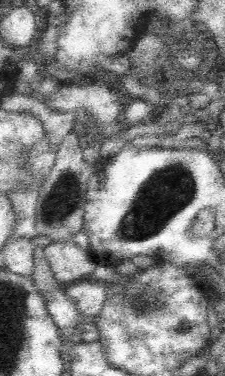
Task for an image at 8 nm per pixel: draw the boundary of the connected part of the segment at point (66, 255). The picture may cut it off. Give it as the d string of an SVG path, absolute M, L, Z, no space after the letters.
M72 241L51 242L43 248L43 253L55 274L54 278L62 286L92 274L97 266L90 250L82 249Z

